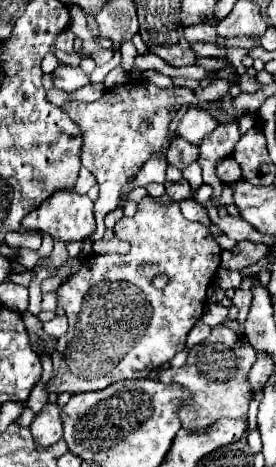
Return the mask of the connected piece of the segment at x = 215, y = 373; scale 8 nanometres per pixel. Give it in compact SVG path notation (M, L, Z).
M218 324L212 328L210 336L204 342L190 348L188 360L182 368L162 370L158 374L162 382L176 382L180 386L186 386L194 396L192 406L180 412L182 428L196 432L214 426L222 418L246 418L248 404L252 398L248 372L254 362L256 352L252 350L252 346L248 346L246 340L240 340L232 330Z

